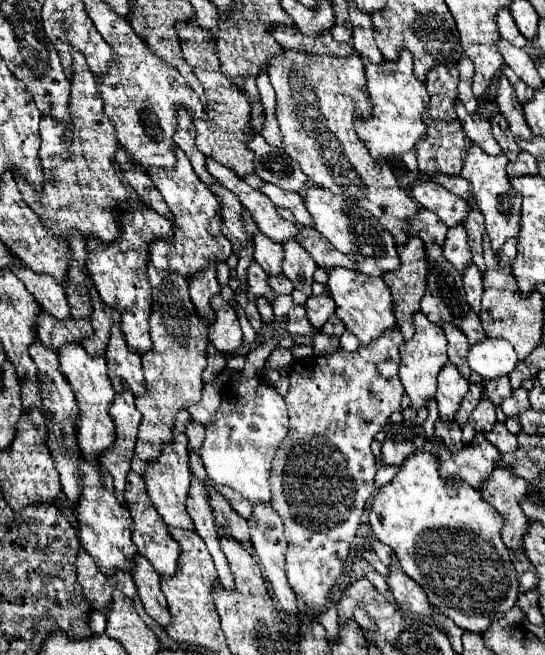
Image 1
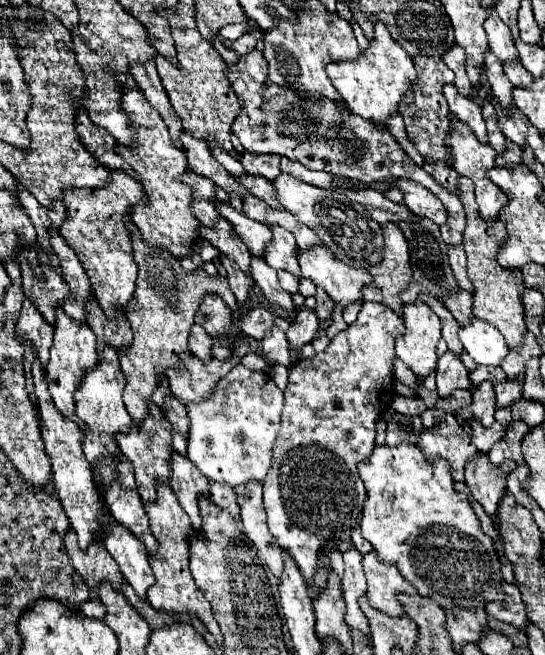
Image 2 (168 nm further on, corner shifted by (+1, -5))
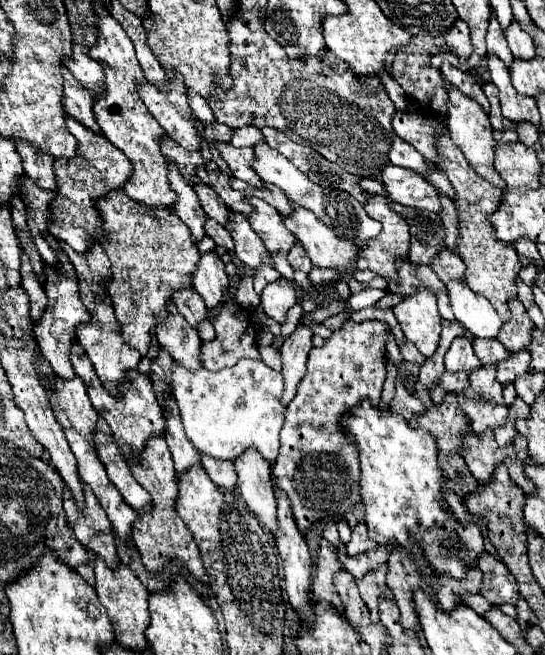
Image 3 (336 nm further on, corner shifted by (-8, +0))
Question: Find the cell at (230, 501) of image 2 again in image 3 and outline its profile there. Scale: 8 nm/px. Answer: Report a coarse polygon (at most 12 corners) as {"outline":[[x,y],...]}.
{"outline":[[202,455],[202,467],[228,491],[236,489],[232,461]]}

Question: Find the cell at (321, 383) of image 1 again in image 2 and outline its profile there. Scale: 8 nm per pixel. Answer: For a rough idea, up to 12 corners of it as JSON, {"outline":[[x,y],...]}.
{"outline":[[365,302],[289,370],[269,530],[313,582],[361,522],[403,320]]}

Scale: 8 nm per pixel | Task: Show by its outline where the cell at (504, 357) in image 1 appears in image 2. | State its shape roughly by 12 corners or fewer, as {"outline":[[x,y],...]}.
{"outline":[[479,318],[459,338],[477,366],[501,366],[509,346]]}

